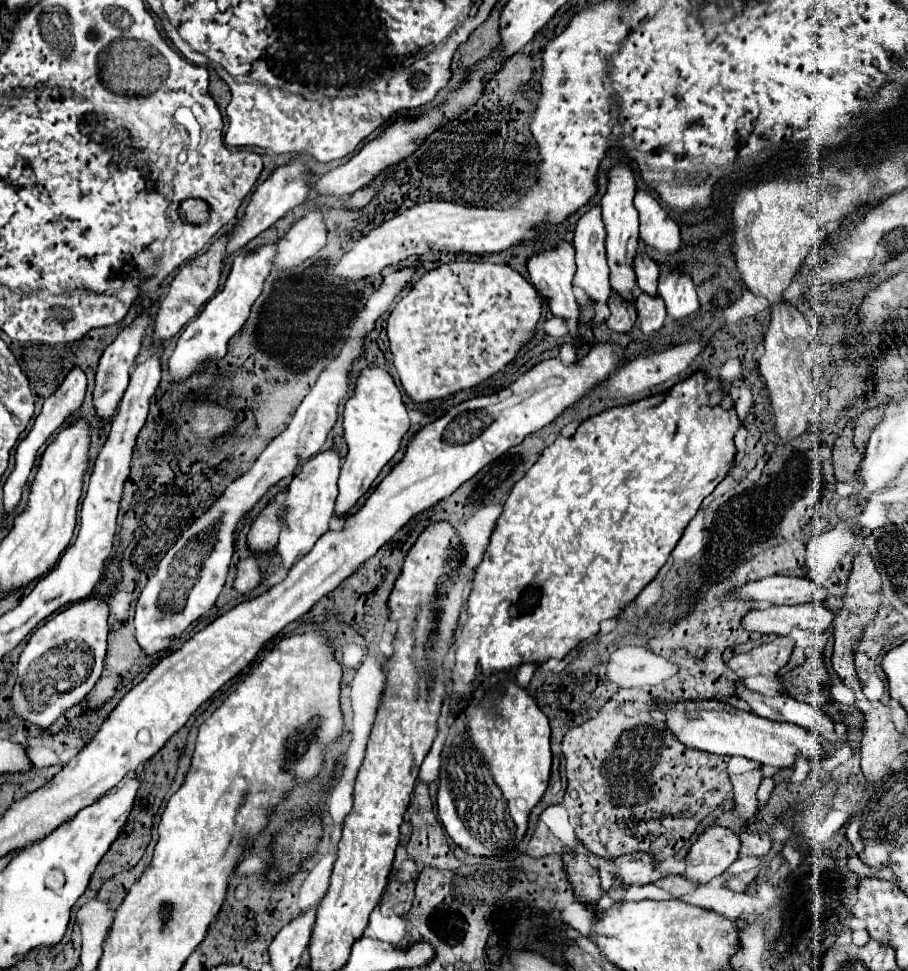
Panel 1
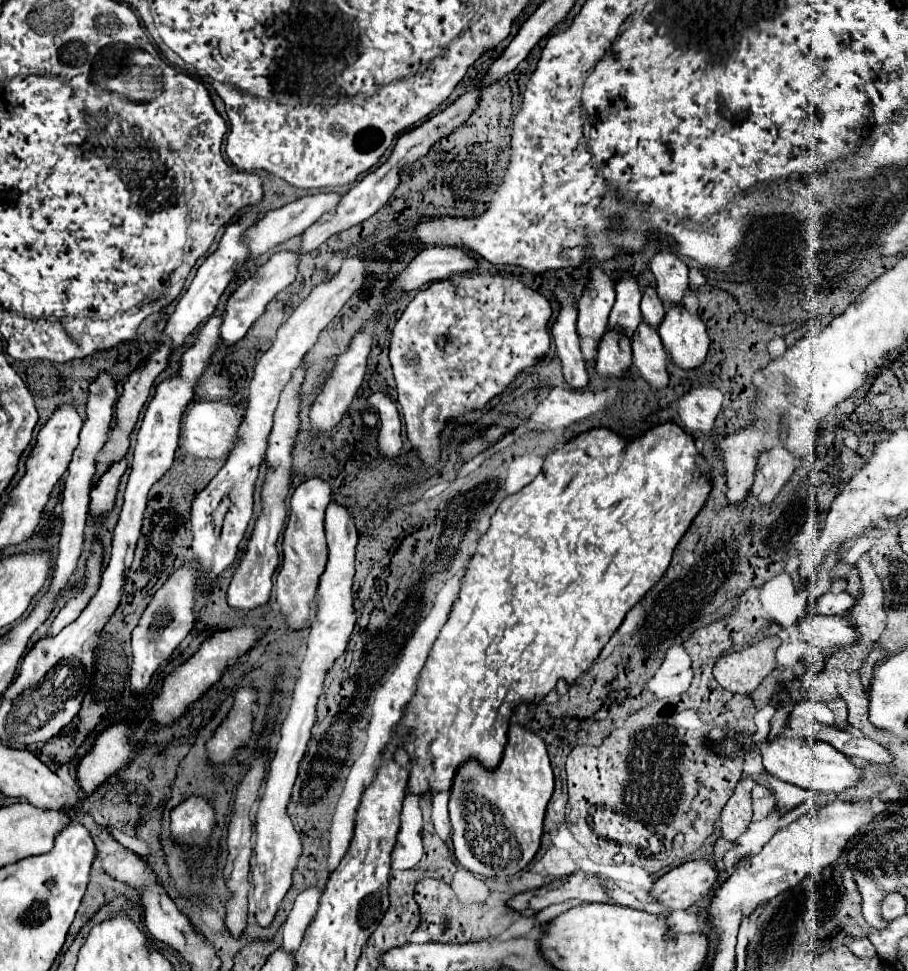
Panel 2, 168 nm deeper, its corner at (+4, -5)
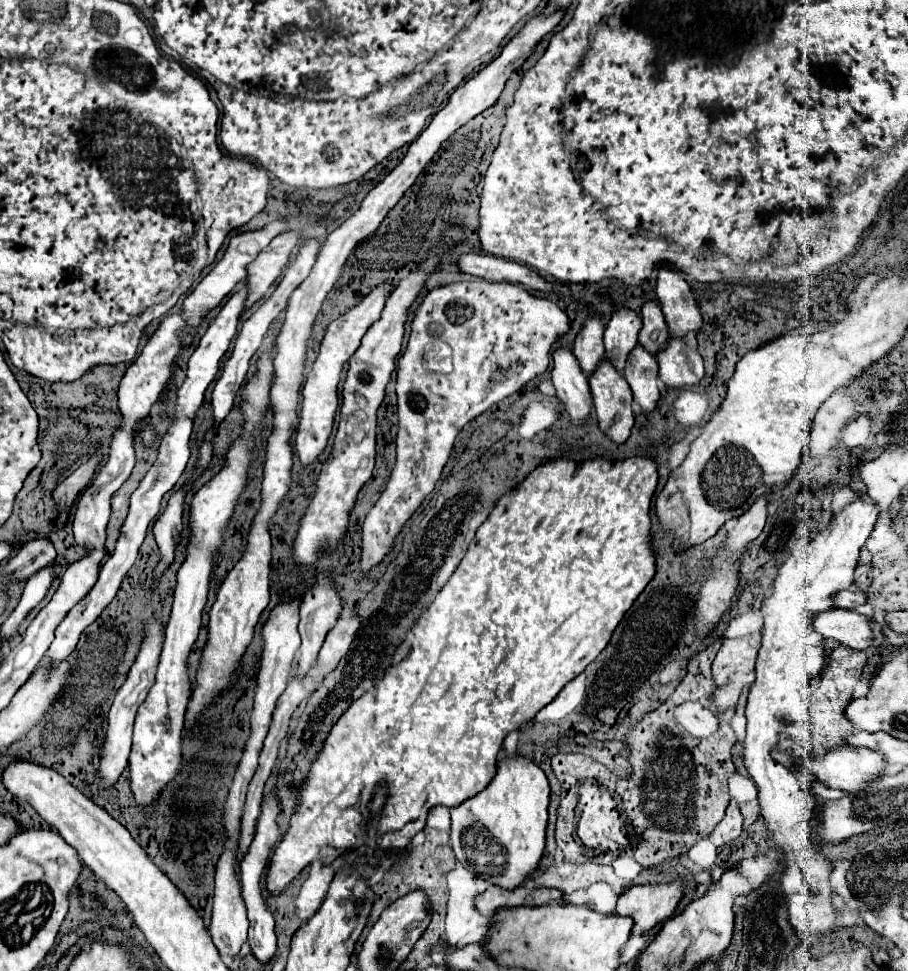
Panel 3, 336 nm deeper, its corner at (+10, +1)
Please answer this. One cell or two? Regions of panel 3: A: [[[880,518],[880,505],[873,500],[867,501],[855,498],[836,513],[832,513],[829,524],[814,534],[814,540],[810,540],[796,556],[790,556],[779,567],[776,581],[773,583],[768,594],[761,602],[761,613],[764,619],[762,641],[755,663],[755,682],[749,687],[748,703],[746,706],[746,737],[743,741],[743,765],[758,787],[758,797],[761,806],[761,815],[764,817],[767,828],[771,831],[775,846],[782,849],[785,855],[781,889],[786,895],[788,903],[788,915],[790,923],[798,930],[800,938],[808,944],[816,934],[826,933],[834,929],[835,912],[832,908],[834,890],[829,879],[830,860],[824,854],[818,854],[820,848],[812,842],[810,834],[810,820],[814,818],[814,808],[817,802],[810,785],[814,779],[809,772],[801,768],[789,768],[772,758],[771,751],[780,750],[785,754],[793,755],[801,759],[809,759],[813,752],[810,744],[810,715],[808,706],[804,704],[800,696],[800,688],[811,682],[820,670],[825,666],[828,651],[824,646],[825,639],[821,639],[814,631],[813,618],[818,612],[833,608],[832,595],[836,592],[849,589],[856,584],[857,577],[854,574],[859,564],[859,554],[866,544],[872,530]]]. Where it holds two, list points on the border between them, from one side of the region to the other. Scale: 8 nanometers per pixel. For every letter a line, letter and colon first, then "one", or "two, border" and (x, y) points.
A: one

